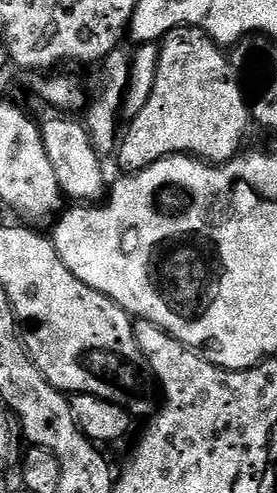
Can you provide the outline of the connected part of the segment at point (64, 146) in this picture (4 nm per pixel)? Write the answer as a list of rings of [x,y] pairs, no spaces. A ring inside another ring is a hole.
[[[71,116],[59,117],[63,118],[47,118],[41,122],[45,152],[49,155],[49,161],[53,163],[53,172],[57,175],[57,182],[61,184],[64,195],[72,203],[98,203],[109,190],[109,177],[107,178],[106,172],[103,171],[104,159],[95,149],[91,133],[82,121],[74,122]]]

